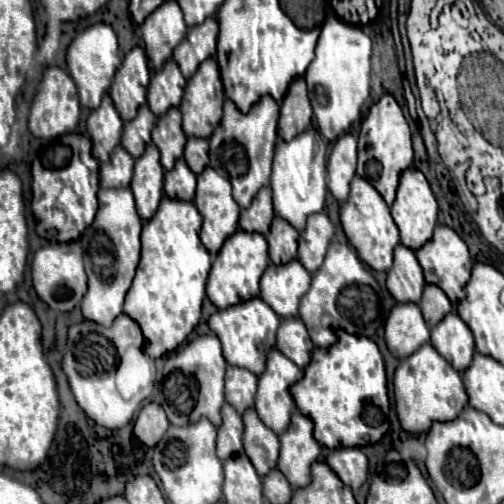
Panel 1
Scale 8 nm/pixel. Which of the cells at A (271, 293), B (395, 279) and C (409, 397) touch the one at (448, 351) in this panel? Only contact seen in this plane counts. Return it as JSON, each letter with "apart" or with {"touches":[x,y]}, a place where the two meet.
{"A":"apart","B":"apart","C":{"touches":[444,357]}}

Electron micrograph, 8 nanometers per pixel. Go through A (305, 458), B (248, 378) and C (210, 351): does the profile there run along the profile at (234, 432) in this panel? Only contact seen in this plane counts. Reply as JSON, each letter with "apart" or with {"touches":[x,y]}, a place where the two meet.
{"A":"apart","B":{"touches":[233,408]},"C":{"touches":[220,415]}}

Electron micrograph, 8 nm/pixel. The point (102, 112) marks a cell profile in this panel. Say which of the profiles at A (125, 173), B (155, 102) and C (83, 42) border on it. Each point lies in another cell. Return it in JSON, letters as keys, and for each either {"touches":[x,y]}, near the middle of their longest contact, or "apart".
{"A":{"touches":[110,155]},"B":"apart","C":{"touches":[100,101]}}

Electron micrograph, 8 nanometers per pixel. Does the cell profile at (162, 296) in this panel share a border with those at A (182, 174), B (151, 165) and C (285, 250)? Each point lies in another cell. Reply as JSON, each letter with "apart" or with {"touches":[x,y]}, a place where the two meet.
{"A":{"touches":[176,198]},"B":{"touches":[155,210]},"C":"apart"}

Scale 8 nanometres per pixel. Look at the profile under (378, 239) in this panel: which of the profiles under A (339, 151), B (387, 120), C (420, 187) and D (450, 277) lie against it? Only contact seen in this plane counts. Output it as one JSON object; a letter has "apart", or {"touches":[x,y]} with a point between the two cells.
{"A":{"touches":[349,189]},"B":{"touches":[374,188]},"C":{"touches":[395,223]},"D":"apart"}

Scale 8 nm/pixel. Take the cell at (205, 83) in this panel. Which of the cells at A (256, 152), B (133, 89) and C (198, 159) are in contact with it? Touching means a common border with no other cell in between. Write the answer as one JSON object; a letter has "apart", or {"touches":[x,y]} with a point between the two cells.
{"A":{"touches":[220,119]},"B":"apart","C":{"touches":[197,137]}}

